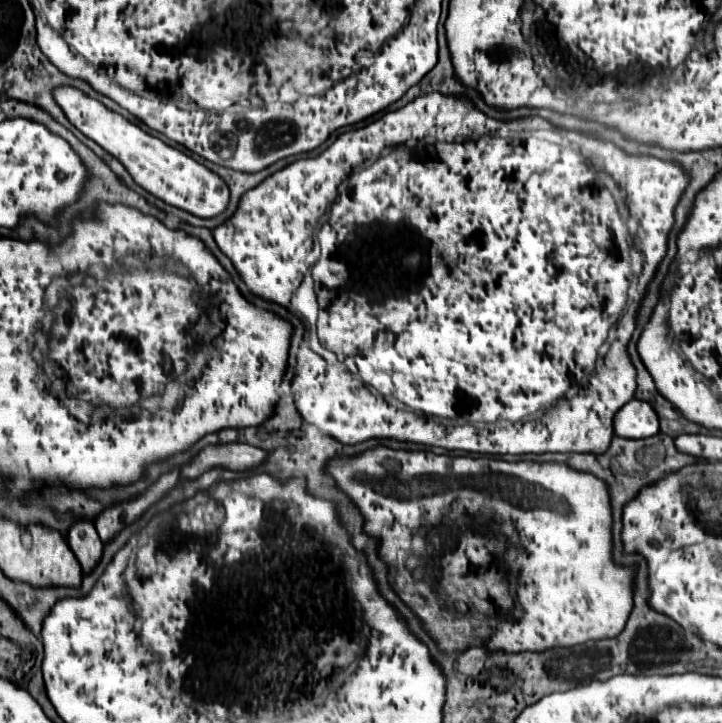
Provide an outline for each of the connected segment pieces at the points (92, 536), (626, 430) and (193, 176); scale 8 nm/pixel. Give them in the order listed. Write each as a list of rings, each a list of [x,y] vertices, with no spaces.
[[[82,519],[80,523],[72,525],[68,535],[68,545],[74,551],[84,573],[90,573],[98,565],[102,557],[102,541],[90,521]]]
[[[632,399],[614,415],[614,435],[626,439],[646,439],[658,433],[658,415],[646,401]]]
[[[58,87],[54,91],[54,99],[78,131],[82,131],[86,137],[114,155],[126,167],[132,179],[154,197],[196,217],[214,217],[226,209],[228,187],[216,173],[212,173],[204,165],[196,163],[182,151],[162,143],[160,139],[144,133],[138,125],[126,121],[122,115],[106,109],[100,101],[86,97],[74,87]]]

